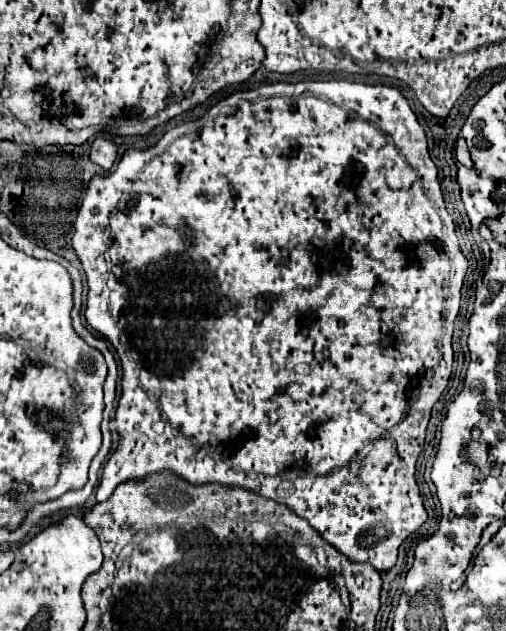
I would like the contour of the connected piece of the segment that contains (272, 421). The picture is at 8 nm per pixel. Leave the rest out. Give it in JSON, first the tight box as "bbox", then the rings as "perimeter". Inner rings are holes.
{"bbox":[72,81,468,571],"perimeter":[[[302,81],[296,85],[286,85],[294,87],[288,91],[288,95],[272,95],[272,97],[248,97],[244,99],[240,91],[228,95],[226,99],[218,101],[214,107],[208,109],[208,113],[202,119],[186,121],[184,125],[178,125],[170,131],[164,133],[164,137],[148,149],[128,149],[122,159],[118,161],[114,173],[108,177],[92,177],[86,197],[82,201],[82,207],[78,211],[78,219],[74,223],[74,237],[72,237],[72,247],[82,261],[82,267],[86,271],[86,281],[88,281],[88,307],[86,307],[86,321],[92,329],[102,333],[118,351],[120,363],[122,363],[122,395],[118,401],[116,409],[116,431],[120,433],[120,443],[116,451],[110,455],[108,465],[102,471],[102,479],[96,491],[98,501],[106,501],[114,489],[120,483],[126,481],[144,481],[146,475],[152,473],[162,473],[162,471],[172,471],[176,477],[182,477],[184,481],[192,485],[206,485],[206,483],[220,483],[224,487],[242,487],[248,491],[254,491],[266,499],[274,499],[278,503],[284,503],[290,511],[294,511],[298,517],[306,519],[324,541],[334,545],[342,555],[348,557],[348,561],[354,563],[370,563],[376,571],[388,571],[396,563],[398,547],[402,541],[414,533],[424,521],[426,521],[426,509],[420,497],[420,489],[416,483],[416,461],[424,445],[424,435],[426,435],[426,425],[430,421],[430,411],[442,391],[448,385],[450,377],[450,367],[452,367],[452,329],[454,329],[454,319],[460,309],[460,289],[464,281],[464,273],[468,267],[468,259],[462,255],[458,247],[458,237],[454,229],[454,221],[450,213],[446,211],[444,199],[442,199],[442,189],[438,183],[438,169],[430,159],[428,153],[428,141],[422,125],[418,123],[416,115],[412,113],[406,97],[388,85],[366,85],[366,83],[352,83],[352,81]],[[134,375],[138,387],[144,387],[144,391],[128,391],[128,379]]]}

